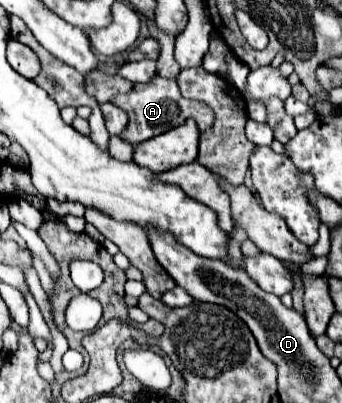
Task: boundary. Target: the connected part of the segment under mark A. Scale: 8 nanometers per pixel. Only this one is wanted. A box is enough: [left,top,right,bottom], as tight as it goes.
[111,77,215,145]

